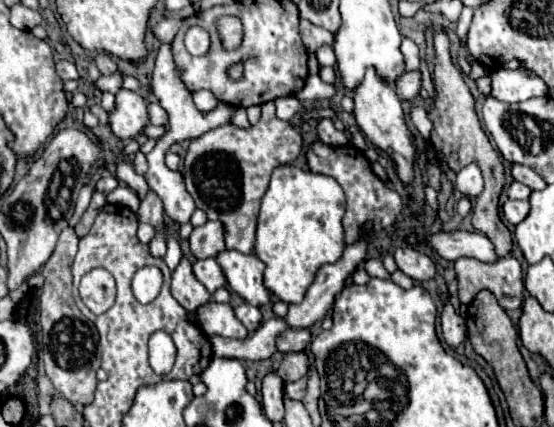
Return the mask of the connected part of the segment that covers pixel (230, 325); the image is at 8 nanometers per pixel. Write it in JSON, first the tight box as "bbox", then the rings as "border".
{"bbox":[196,302,248,338],"border":[[[206,302],[196,310],[196,320],[206,334],[224,336],[224,338],[246,338],[248,332],[244,324],[236,318],[234,308],[230,304]]]}

